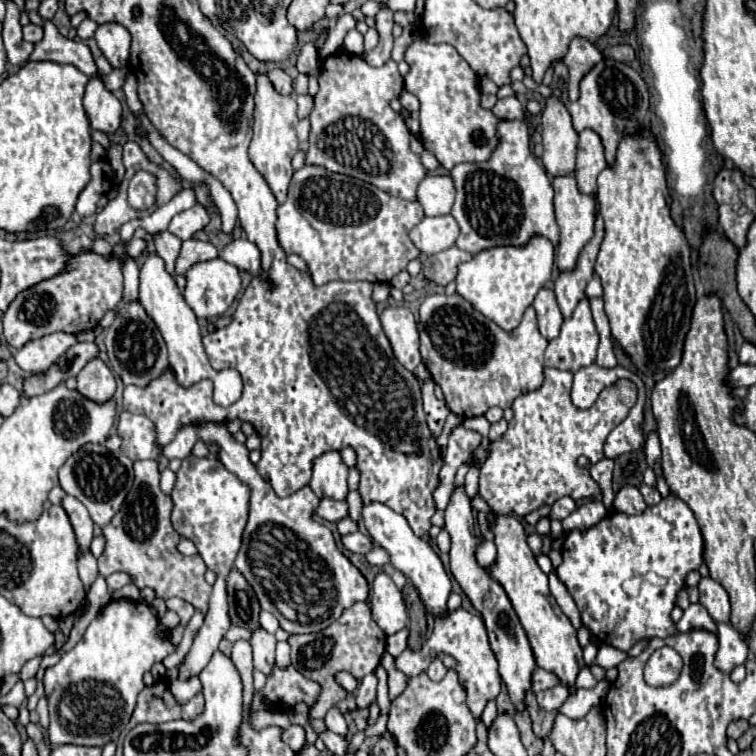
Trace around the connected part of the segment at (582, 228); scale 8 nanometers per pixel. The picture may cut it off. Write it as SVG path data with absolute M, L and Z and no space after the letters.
M573 174L555 178L553 188L555 188L555 200L553 200L555 220L561 230L561 244L557 248L557 266L559 266L559 272L571 272L577 264L579 252L593 238L593 232L595 232L595 200L593 196L581 194L577 190L577 182Z

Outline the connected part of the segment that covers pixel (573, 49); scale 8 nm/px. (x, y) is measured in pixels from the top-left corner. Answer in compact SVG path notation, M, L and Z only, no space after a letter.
M575 38L569 44L569 50L563 58L567 70L569 70L569 100L577 100L579 98L579 82L581 78L599 62L603 60L601 52L597 50L595 44L591 44L589 40L583 38Z

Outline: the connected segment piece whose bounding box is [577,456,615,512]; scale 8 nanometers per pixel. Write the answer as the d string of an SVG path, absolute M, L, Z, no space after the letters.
M581 456L577 463L579 466L589 468L591 476L597 480L599 488L601 488L601 494L603 494L603 504L607 508L607 512L615 512L613 508L613 500L615 500L615 494L611 490L611 474L613 474L613 460L611 458L603 458L596 464L592 464L585 456Z

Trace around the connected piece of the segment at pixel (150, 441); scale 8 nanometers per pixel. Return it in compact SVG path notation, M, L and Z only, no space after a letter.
M123 410L117 422L117 432L123 438L121 450L131 460L149 460L161 454L161 446L157 444L157 428L147 416Z

